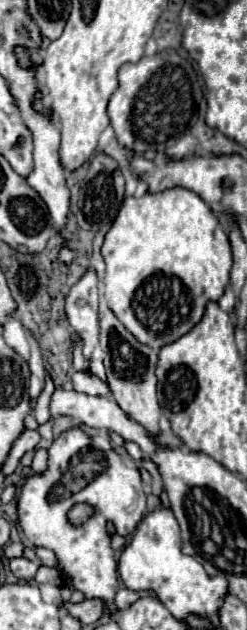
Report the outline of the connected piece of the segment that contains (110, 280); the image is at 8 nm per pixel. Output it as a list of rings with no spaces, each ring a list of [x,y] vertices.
[[[171,188],[157,194],[147,192],[141,198],[125,198],[113,226],[105,234],[101,254],[107,264],[103,294],[109,308],[141,344],[147,344],[153,350],[187,334],[201,320],[205,304],[209,300],[219,300],[229,282],[231,244],[227,230],[221,228],[211,206],[203,202],[199,194],[185,188]]]

